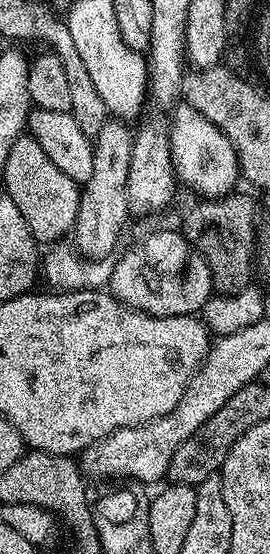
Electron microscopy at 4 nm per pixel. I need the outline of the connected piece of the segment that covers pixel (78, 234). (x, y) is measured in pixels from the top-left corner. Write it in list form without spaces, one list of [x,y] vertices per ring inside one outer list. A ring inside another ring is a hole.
[[[108,121],[96,136],[92,157],[92,177],[81,188],[82,196],[72,232],[73,246],[88,259],[110,259],[119,250],[122,230],[132,219],[128,205],[128,165],[132,162],[134,137],[122,121]]]

